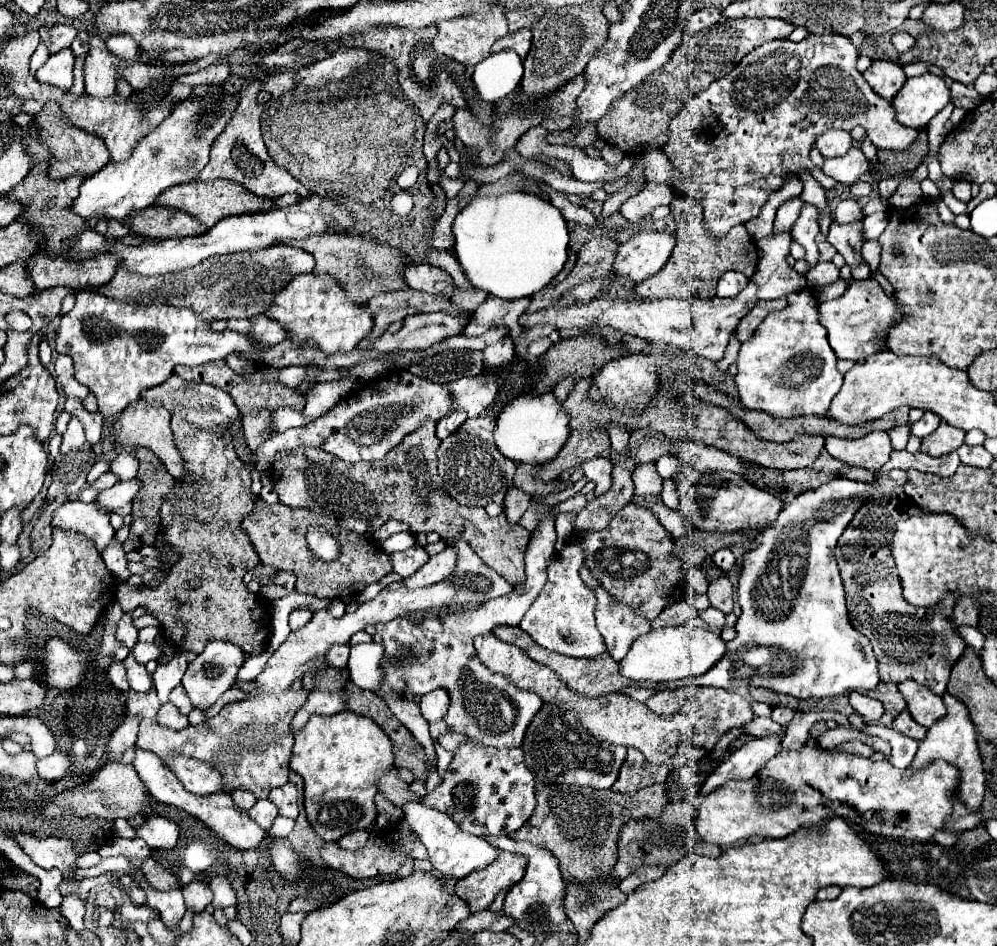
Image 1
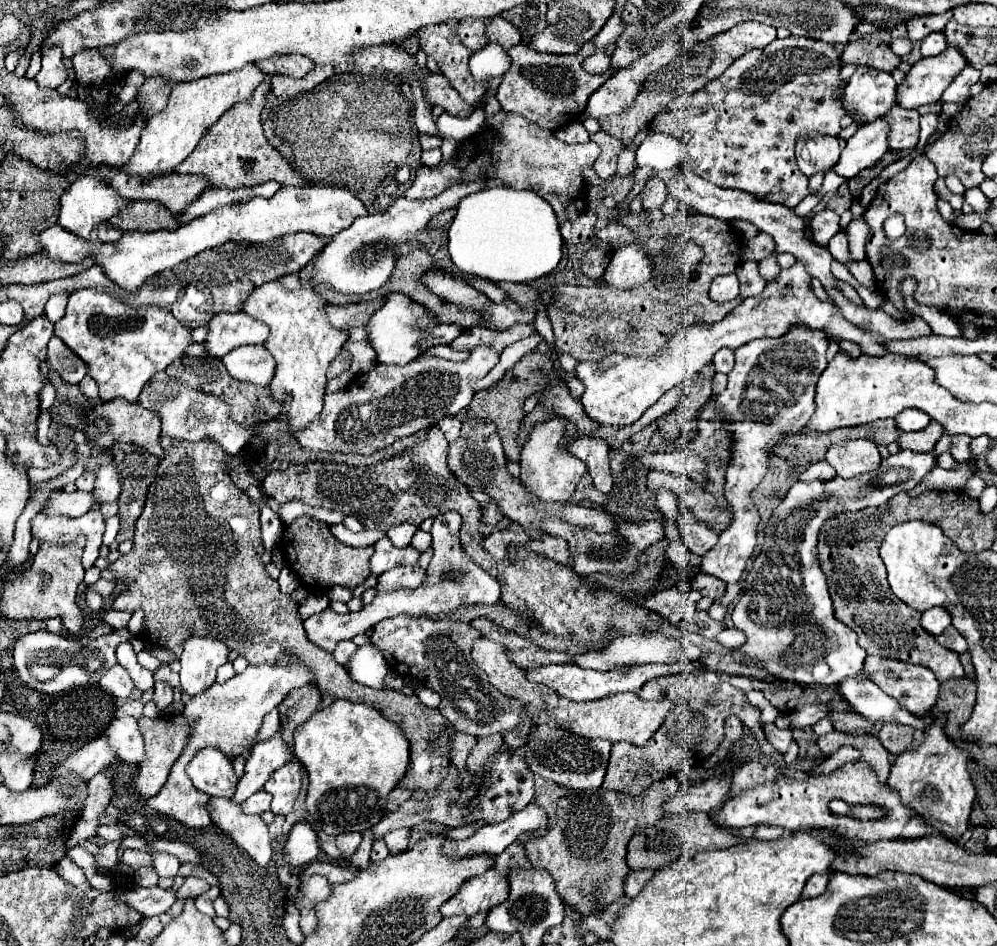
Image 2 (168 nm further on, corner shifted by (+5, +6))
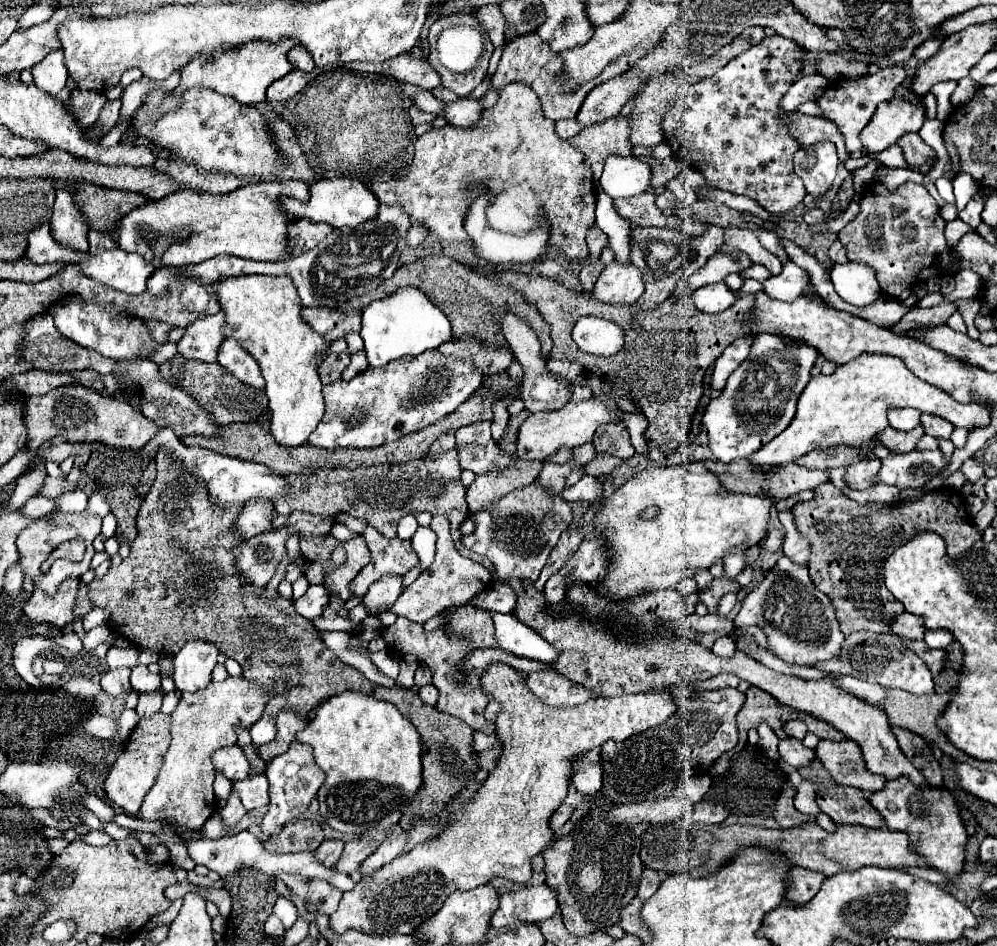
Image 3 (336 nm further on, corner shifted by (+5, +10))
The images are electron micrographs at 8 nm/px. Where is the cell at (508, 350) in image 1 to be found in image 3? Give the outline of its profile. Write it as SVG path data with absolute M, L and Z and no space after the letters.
M424 351L416 357L400 357L382 367L368 367L354 379L338 379L324 385L326 413L308 443L336 447L378 447L408 433L420 431L452 413L482 385L482 371L472 361L442 357L438 351Z

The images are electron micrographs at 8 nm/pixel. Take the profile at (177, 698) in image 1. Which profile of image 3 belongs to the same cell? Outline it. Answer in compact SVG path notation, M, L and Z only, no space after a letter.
M140 693L138 705L134 711L138 713L138 719L142 719L142 717L150 717L156 711L160 711L160 705L162 705L160 693Z

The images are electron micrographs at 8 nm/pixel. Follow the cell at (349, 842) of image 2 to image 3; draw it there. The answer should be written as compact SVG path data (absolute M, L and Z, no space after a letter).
M324 839L318 849L314 851L314 857L324 865L324 867L334 867L344 851L344 841L340 839Z

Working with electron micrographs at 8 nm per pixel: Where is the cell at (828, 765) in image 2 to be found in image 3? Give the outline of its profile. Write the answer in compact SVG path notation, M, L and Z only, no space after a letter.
M802 781L797 788L797 795L794 798L794 806L802 813L816 816L821 812L816 804L816 789L817 785Z

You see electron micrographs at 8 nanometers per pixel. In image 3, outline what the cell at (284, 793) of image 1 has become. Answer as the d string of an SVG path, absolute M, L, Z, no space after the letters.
M294 741L284 755L274 757L268 763L266 777L270 783L270 807L268 807L268 813L262 817L260 827L264 835L272 837L272 835L278 835L288 821L298 819L308 809L310 801L316 797L320 785L324 783L324 771L314 761L310 745Z

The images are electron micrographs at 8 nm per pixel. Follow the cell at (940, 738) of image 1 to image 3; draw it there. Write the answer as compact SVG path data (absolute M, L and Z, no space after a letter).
M902 777L902 781L888 781L882 791L868 795L868 803L882 815L886 829L908 833L912 849L926 857L930 869L940 871L948 879L964 871L964 847L968 835L958 815L958 805L946 789L918 789Z

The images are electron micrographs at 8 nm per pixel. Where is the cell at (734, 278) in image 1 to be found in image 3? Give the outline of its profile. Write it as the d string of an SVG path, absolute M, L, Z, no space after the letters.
M714 283L698 289L692 295L692 301L702 313L720 313L734 303L734 293L724 283Z

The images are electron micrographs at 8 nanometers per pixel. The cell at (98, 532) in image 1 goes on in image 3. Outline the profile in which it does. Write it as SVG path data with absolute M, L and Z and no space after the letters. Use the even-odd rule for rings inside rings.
M86 511L82 513L74 513L74 515L64 515L64 513L52 513L52 515L46 515L42 519L36 519L28 529L20 531L18 539L16 539L16 547L18 547L18 553L20 553L20 567L22 567L22 573L24 577L30 577L34 581L34 585L42 591L46 591L48 595L54 595L58 585L64 581L64 579L80 579L88 567L90 567L90 559L94 555L94 547L92 547L92 541L94 537L100 533L100 525L102 525L102 519L100 517L92 517L88 515ZM72 539L84 539L86 541L86 555L82 559L82 563L72 563L72 569L68 565L62 565L62 575L42 575L40 573L40 565L48 559L48 555L64 541L72 541Z

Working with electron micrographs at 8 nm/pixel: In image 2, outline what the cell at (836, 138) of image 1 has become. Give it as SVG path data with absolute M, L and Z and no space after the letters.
M808 135L800 137L796 145L796 159L802 173L808 177L816 171L828 171L840 157L838 139L832 135Z

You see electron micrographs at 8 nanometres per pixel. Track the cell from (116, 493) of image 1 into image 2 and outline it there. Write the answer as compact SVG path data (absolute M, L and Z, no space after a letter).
M54 491L50 501L46 503L48 513L60 513L60 515L68 515L68 517L80 517L84 513L90 511L90 507L98 503L94 493L84 493L84 491L74 491L74 493L66 493L66 491Z

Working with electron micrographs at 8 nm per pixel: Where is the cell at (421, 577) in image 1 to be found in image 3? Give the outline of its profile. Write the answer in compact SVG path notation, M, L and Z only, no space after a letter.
M386 575L370 585L370 591L362 597L362 605L366 607L368 613L380 615L384 613L382 607L390 609L394 601L400 597L400 593L402 593L402 577Z

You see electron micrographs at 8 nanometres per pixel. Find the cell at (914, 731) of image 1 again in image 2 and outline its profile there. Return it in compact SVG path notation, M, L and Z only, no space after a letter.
M894 721L884 723L878 731L878 737L890 753L902 753L902 751L914 749L916 745L922 743L920 729L914 729L910 725L902 725L902 723L894 723Z

